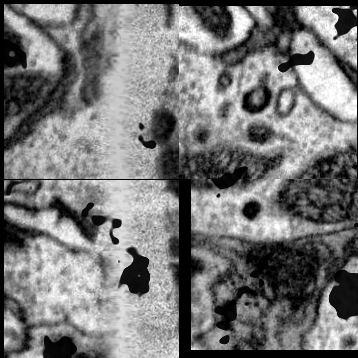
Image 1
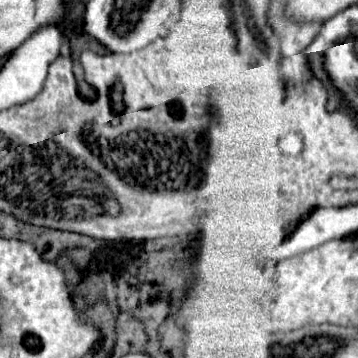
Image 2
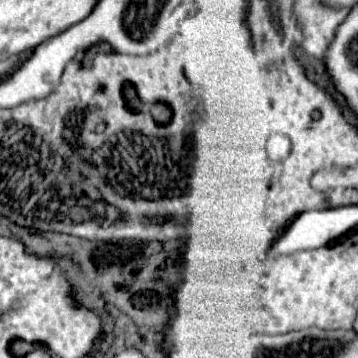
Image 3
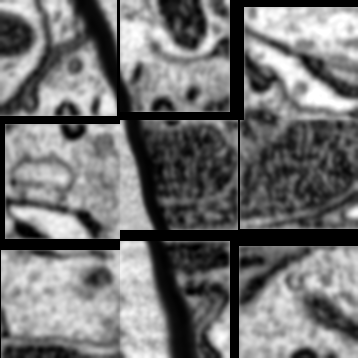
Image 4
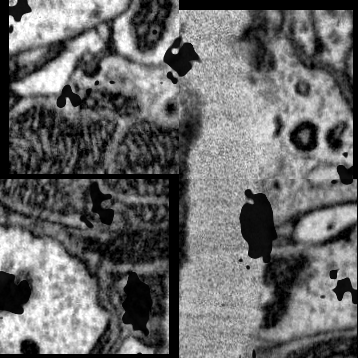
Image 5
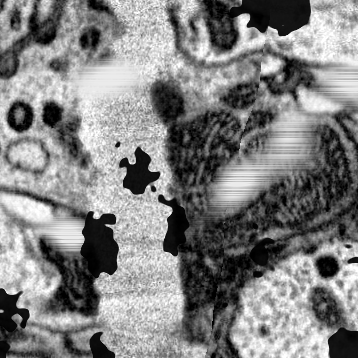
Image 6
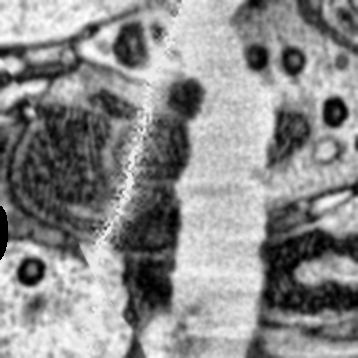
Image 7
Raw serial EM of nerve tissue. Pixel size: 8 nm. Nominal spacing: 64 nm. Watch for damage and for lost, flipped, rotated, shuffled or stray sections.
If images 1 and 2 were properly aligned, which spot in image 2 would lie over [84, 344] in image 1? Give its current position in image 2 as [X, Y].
[291, 346]

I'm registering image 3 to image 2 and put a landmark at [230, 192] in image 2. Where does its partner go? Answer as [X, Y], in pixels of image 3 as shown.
[216, 196]

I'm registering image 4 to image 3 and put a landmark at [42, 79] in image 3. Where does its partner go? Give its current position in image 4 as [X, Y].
[307, 89]

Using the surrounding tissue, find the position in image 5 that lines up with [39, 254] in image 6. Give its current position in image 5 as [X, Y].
[319, 267]

